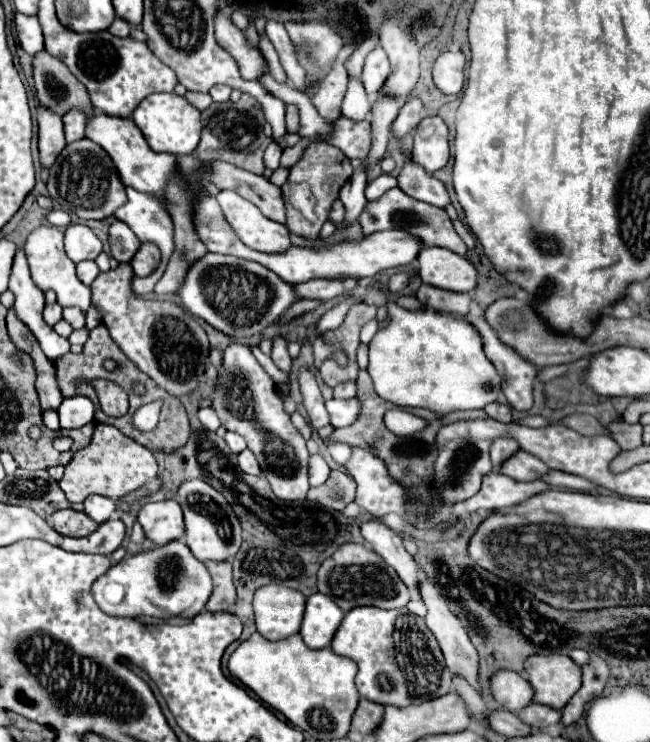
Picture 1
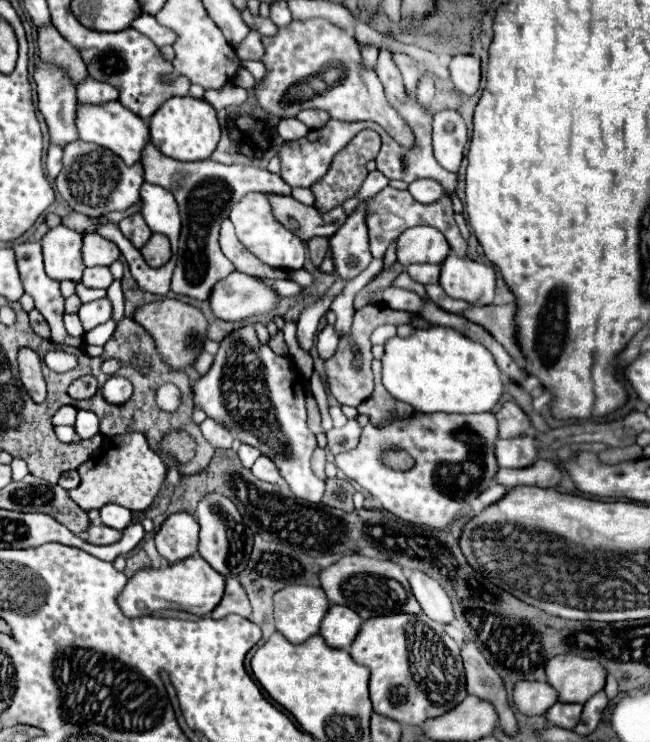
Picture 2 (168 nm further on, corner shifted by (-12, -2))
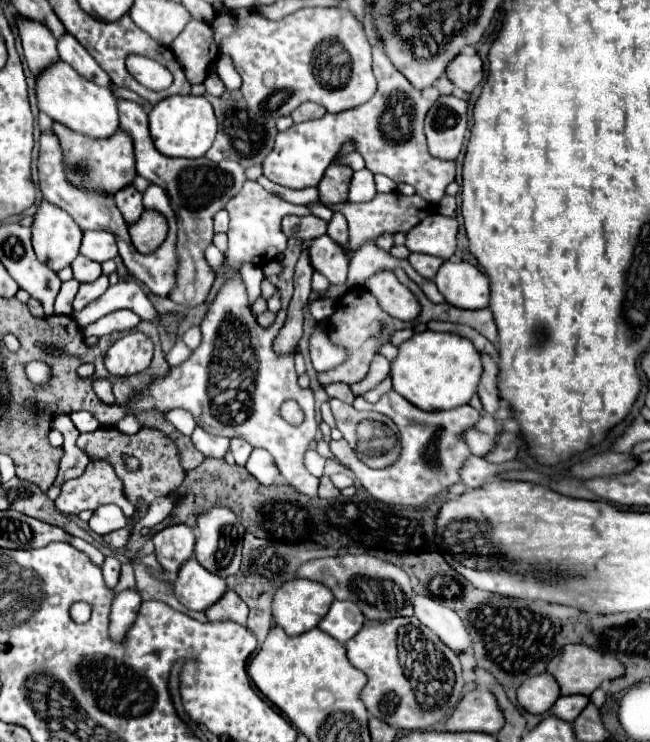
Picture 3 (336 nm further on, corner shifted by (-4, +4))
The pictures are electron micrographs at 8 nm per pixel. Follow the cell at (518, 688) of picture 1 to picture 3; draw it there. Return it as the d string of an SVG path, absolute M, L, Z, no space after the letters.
M544 672L536 678L528 678L518 688L518 702L530 714L544 714L560 698L560 686L552 674Z

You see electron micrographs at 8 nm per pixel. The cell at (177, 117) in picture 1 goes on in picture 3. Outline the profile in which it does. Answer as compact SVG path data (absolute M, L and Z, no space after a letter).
M170 96L150 110L150 134L158 152L172 158L202 158L216 136L216 116L206 96Z

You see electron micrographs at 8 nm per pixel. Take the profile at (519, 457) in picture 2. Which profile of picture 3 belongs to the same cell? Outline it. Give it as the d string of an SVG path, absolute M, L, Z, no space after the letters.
M484 414L468 432L464 434L464 440L468 442L468 448L476 456L484 456L492 450L492 444L498 436L498 426L496 420L490 414Z

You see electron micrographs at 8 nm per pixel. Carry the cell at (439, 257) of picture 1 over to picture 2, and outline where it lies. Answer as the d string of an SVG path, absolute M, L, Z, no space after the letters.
M450 254L442 262L440 286L452 298L460 298L470 304L492 304L496 276L492 266Z

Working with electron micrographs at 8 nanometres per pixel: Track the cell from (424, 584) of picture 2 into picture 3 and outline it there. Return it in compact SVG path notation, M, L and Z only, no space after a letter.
M416 596L414 598L414 616L428 626L432 632L438 634L438 638L456 654L472 652L472 638L464 626L464 622L458 618L454 610L448 610L446 606L432 602L432 598Z

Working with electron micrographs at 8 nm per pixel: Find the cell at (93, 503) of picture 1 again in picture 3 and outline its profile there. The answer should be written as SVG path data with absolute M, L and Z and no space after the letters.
M106 504L106 506L100 506L100 508L92 514L88 526L90 526L90 530L96 532L98 536L106 536L106 534L110 534L110 532L114 532L114 530L124 528L124 526L126 526L126 516L122 514L122 510L120 510L118 506Z

